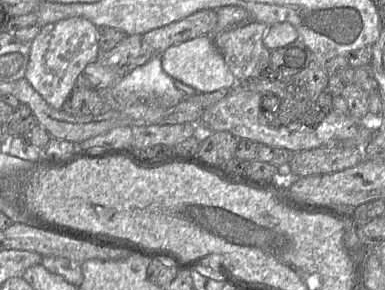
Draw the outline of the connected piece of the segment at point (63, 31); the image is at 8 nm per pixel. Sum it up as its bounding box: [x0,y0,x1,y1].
[25,17,101,110]

